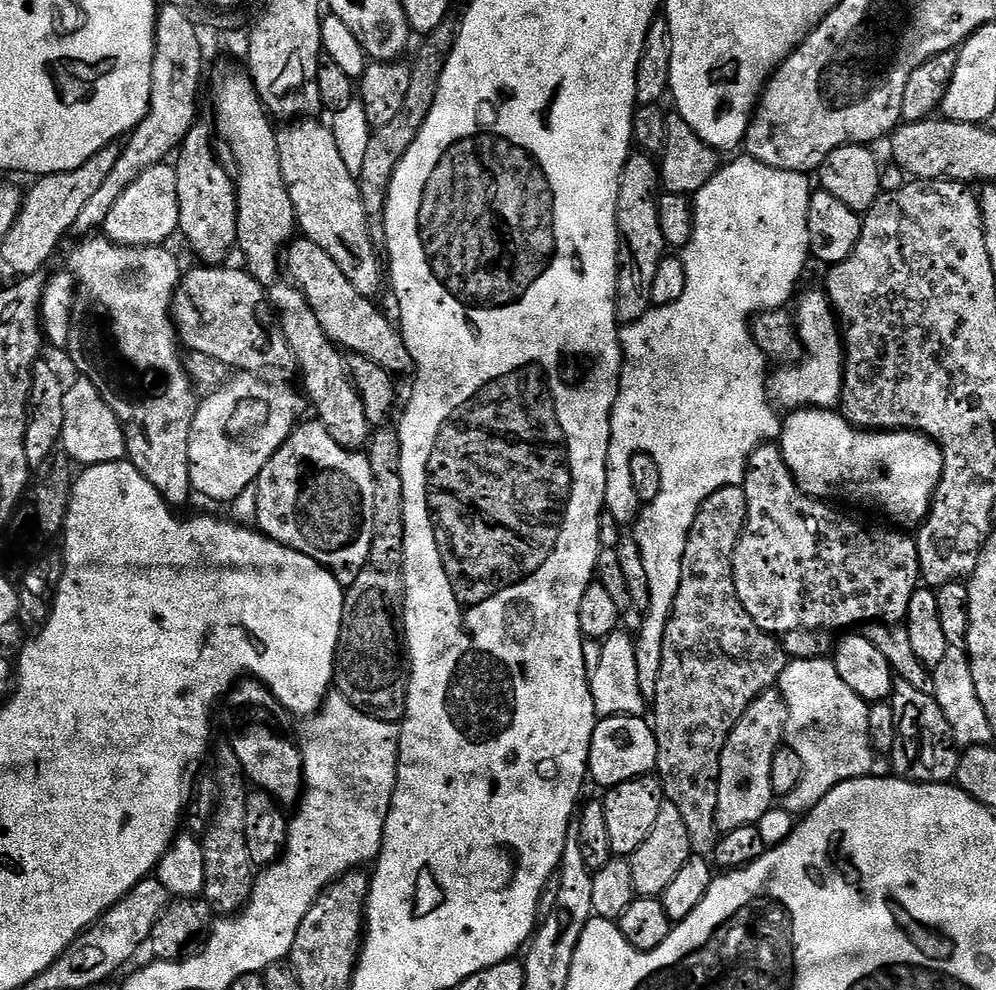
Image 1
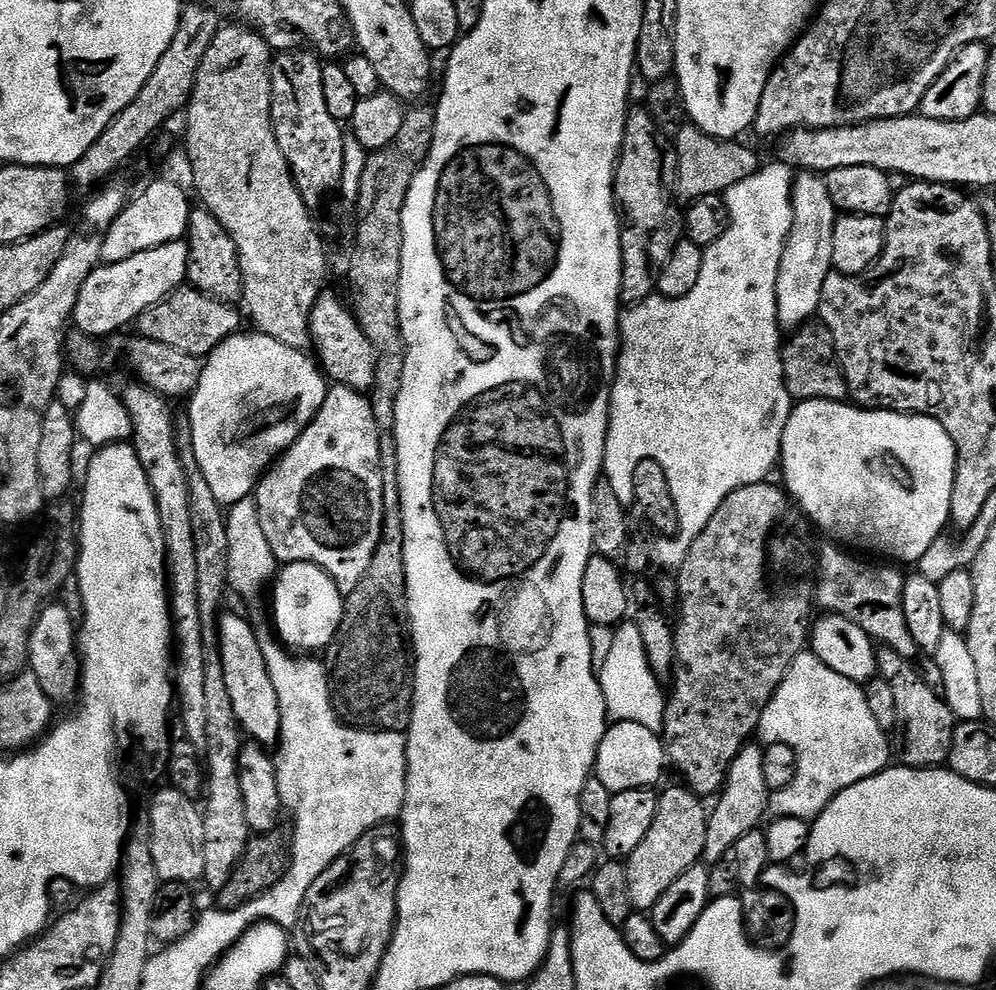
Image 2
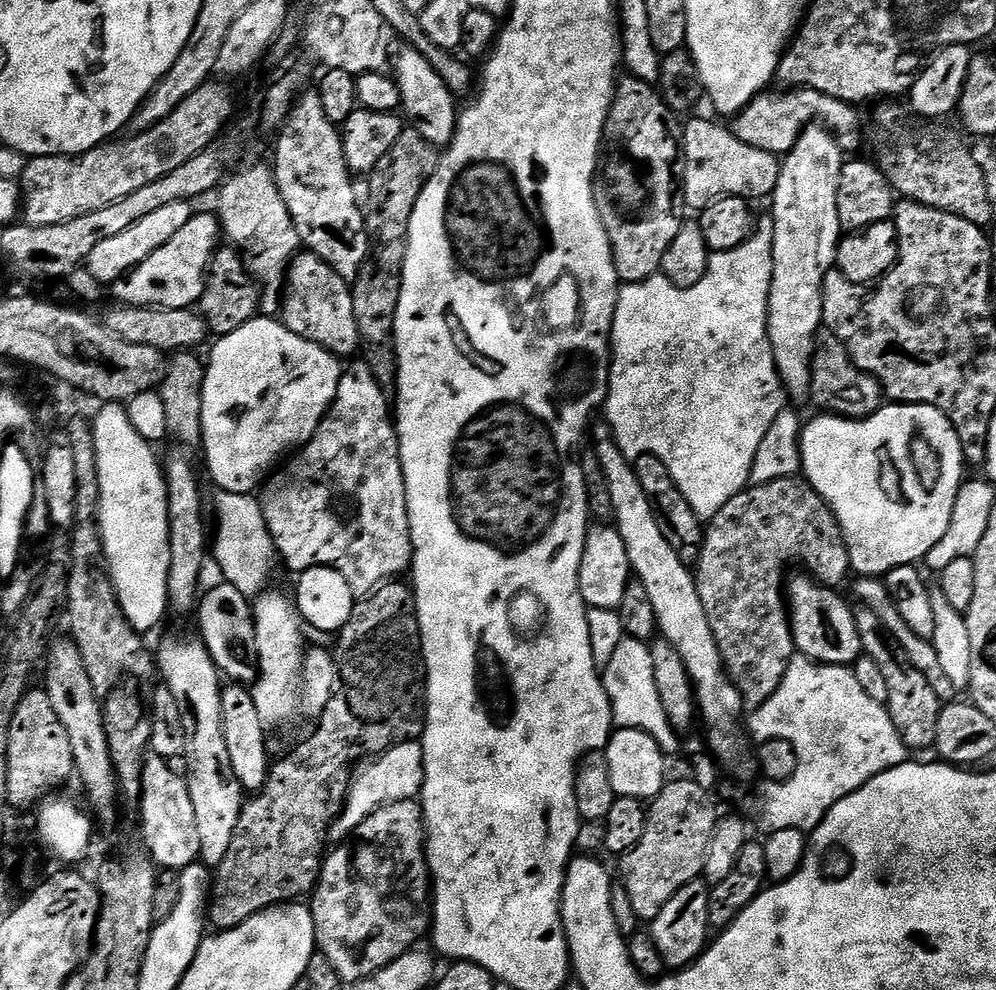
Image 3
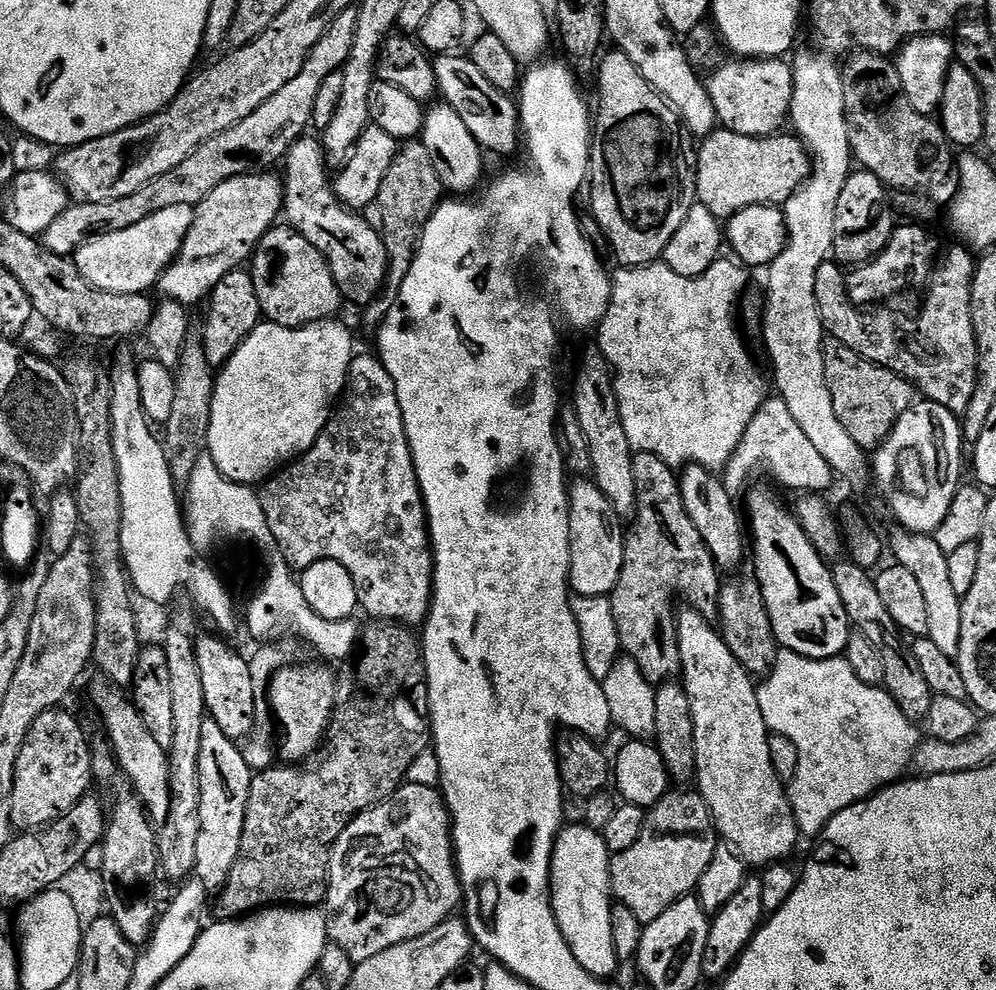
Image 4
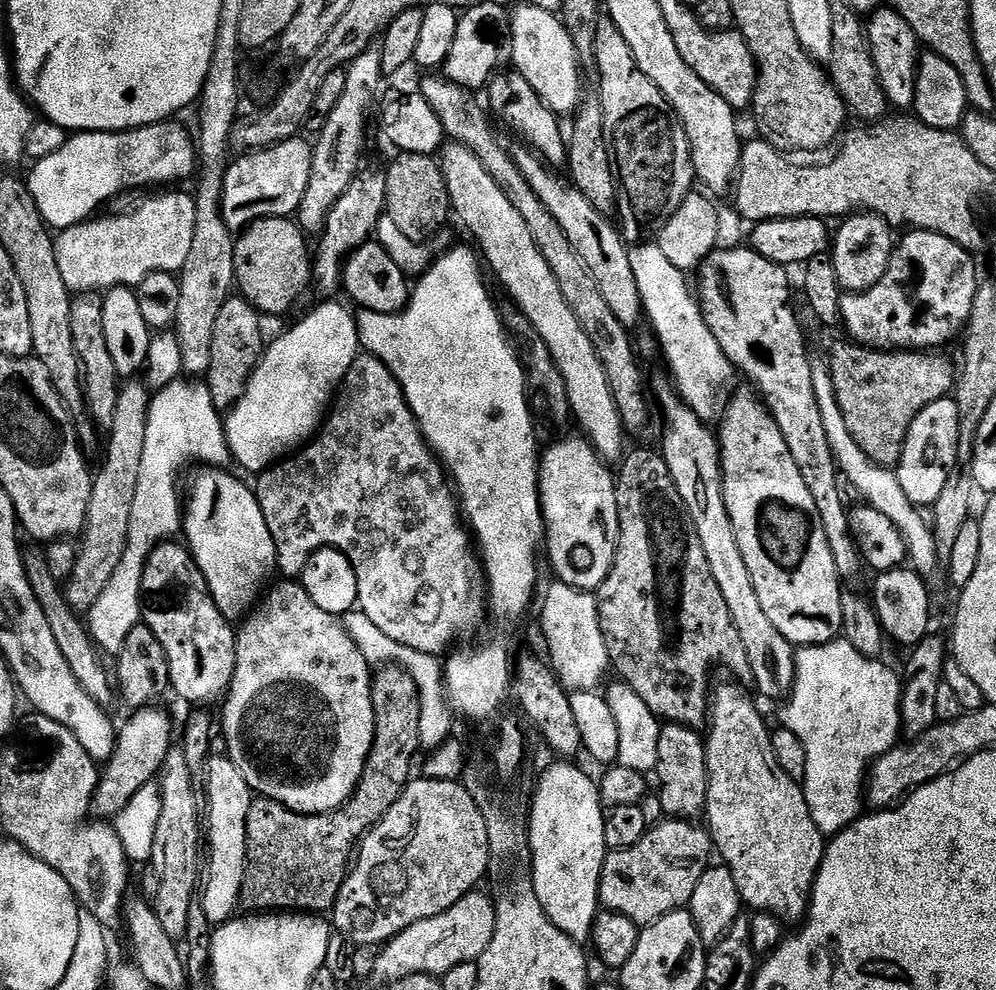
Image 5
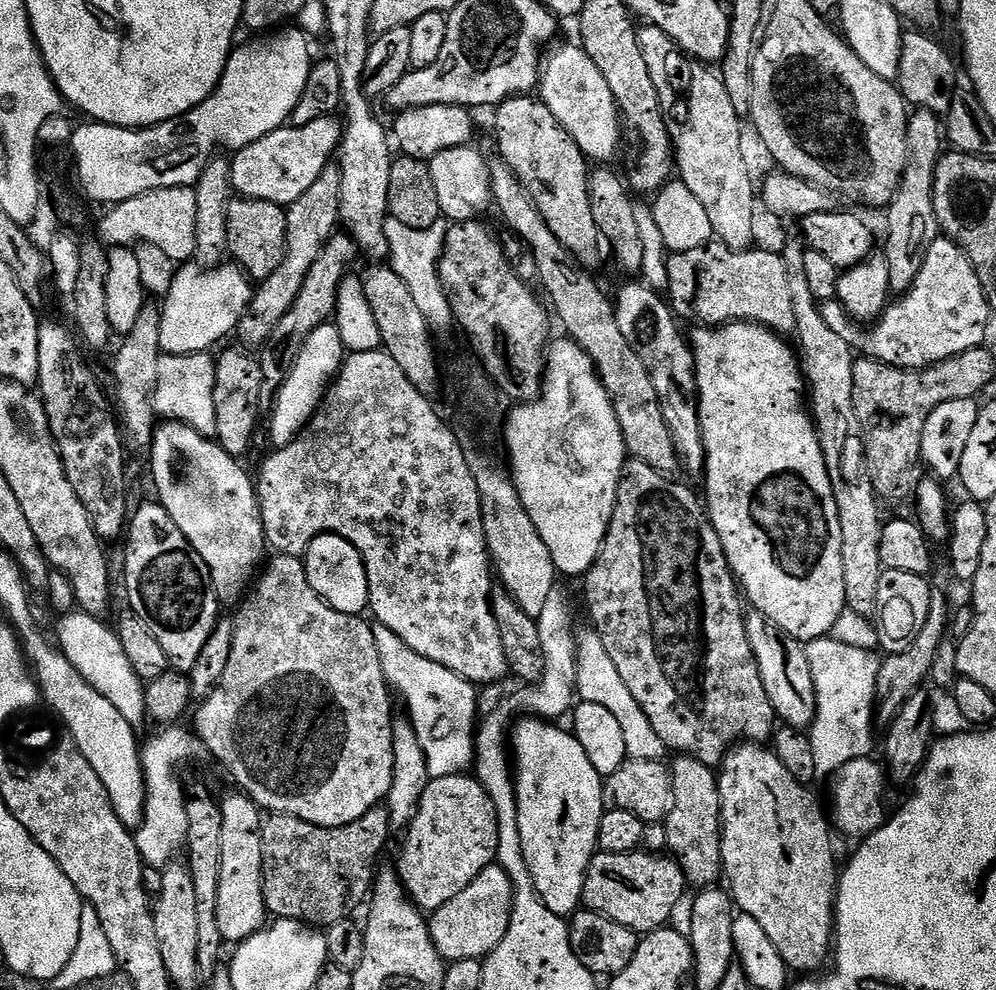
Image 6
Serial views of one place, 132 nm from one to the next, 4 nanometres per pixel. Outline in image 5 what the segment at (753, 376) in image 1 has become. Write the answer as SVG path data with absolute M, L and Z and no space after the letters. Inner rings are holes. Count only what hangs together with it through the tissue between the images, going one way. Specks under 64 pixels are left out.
M656 242L635 245L630 251L630 267L634 270L634 280L638 282L638 294L642 298L647 323L652 323L656 331L656 340L672 371L676 391L701 420L715 421L730 403L728 387L732 384L734 369L706 322L697 293L693 285L692 288L688 285L689 277L666 258Z

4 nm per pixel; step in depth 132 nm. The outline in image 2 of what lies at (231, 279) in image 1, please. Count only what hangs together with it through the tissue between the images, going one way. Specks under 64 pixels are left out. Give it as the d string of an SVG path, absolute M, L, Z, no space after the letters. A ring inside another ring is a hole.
M181 286L170 293L165 300L150 306L136 319L135 331L145 340L162 342L165 346L174 346L174 350L182 350L187 356L207 358L213 350L226 338L237 335L241 331L241 313L235 312L231 303L216 300L199 292L191 286Z

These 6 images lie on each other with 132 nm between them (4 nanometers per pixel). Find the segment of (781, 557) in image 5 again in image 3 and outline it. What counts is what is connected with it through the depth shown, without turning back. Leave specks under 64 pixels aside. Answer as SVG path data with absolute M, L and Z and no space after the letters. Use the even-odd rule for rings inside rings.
M799 574L787 581L786 603L790 613L792 638L796 647L809 660L818 664L851 666L862 654L853 605L848 605L839 591L817 584L811 576Z

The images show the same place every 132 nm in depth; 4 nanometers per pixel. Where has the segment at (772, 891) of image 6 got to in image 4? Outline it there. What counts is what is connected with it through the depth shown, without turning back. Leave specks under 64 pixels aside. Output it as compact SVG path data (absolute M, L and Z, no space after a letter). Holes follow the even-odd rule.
M691 606L685 609L684 613L681 611L676 617L676 633L682 683L690 698L690 713L694 720L694 780L700 783L700 797L710 810L717 833L735 847L745 864L763 870L787 861L787 856L795 850L796 843L801 843L802 837L796 825L794 810L788 801L785 781L777 778L774 762L770 762L770 733L762 718L762 706L758 706L758 684L752 673L742 666L742 662L734 658L730 646L714 627L713 621Z

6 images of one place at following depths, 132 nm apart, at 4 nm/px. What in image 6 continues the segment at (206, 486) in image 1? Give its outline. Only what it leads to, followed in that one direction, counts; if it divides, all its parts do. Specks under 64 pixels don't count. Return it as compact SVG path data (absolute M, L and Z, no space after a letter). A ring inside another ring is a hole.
M329 322L318 326L318 330L314 330L314 334L310 334L310 338L304 349L300 351L300 357L294 362L286 382L274 396L276 405L272 408L272 425L269 426L268 432L272 435L273 445L276 448L286 447L291 440L295 440L303 432L308 421L320 408L320 403L324 401L324 393L335 380L345 359L346 349L335 323Z

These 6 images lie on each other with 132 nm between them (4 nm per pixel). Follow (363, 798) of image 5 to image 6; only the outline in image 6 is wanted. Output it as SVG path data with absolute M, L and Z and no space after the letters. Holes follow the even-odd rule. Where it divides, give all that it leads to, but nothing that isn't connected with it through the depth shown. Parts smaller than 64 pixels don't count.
M384 806L362 814L358 822L337 828L323 828L293 816L269 815L260 833L265 909L271 915L273 912L276 920L297 920L320 930L349 919L352 911L369 899L376 859L388 840L388 832L388 810Z

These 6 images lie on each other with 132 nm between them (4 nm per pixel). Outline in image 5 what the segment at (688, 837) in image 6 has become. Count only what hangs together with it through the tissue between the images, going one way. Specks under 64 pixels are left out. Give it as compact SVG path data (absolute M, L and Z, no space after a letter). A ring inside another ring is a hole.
M665 723L659 734L654 776L658 778L658 795L667 817L691 820L701 817L707 807L709 790L707 745L703 735L685 724Z

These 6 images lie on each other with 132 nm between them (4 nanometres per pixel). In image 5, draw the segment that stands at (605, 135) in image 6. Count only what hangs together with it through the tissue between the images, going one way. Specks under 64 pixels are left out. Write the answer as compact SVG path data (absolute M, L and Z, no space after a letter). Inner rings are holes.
M524 2L516 9L513 7L510 12L510 60L515 71L520 72L522 78L530 82L530 86L534 86L534 90L548 103L548 108L552 112L559 116L566 116L566 113L569 115L579 107L584 94L580 82L582 72L573 39L570 38L563 19L557 13L538 10L538 6L534 6L531 2Z

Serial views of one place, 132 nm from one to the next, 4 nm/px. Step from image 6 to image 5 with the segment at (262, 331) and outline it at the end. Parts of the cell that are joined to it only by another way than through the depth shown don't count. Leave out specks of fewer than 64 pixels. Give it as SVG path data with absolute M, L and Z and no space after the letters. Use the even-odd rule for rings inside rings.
M369 46L347 65L346 90L342 93L342 98L338 98L334 110L323 117L320 137L314 140L310 182L306 182L306 194L302 194L298 213L298 223L305 233L323 232L326 218L330 218L330 210L334 210L334 202L338 202L338 198L346 194L350 182L354 182L354 178L362 170L360 159L364 156L364 143L368 140L368 107L377 103L376 91L380 88L380 80L384 79L379 47Z

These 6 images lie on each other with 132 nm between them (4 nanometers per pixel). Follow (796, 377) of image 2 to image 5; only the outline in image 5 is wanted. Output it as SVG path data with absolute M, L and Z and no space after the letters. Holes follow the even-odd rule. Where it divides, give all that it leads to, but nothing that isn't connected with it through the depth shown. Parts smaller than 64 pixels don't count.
M855 342L836 344L832 348L830 371L836 401L846 418L846 430L862 446L868 457L882 468L895 469L902 458L904 443L914 418L926 406L945 399L956 387L957 365L951 364L944 354L933 354L928 350L877 350L866 348Z

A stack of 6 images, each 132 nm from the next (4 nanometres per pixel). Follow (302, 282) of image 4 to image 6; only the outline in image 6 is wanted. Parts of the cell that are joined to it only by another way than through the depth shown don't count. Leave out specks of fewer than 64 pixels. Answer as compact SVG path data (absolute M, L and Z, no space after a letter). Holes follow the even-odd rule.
M233 198L228 201L226 230L228 252L245 276L262 282L282 266L286 254L286 211L281 205L265 200Z

